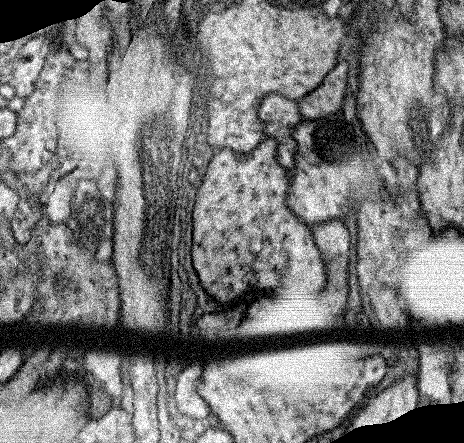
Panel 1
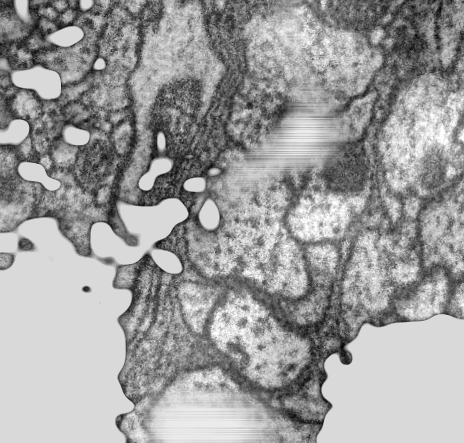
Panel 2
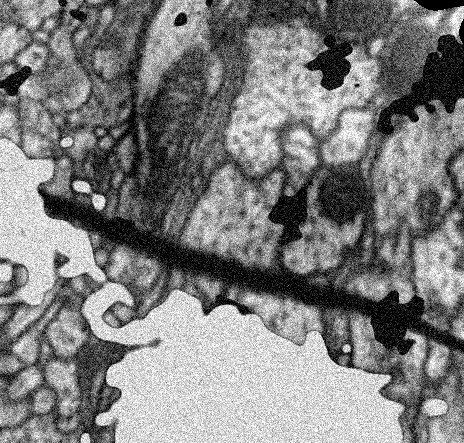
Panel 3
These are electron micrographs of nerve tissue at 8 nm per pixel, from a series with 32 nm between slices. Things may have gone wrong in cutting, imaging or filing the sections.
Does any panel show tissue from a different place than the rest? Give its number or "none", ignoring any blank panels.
none

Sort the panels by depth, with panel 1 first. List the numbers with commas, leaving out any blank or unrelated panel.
1, 2, 3

